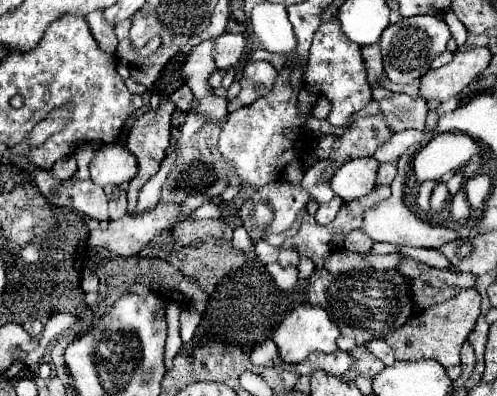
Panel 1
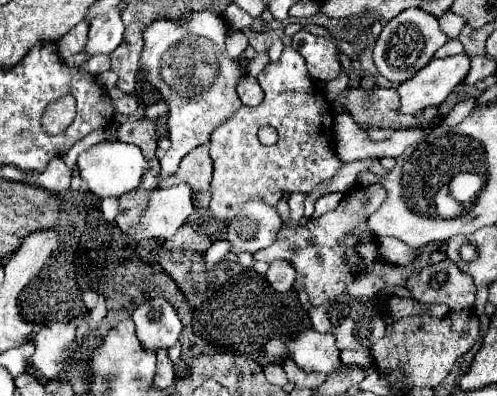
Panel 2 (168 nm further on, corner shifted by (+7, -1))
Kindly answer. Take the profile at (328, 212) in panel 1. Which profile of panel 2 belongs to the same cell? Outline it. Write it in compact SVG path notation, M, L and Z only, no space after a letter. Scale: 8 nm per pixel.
M327 193L327 195L319 197L319 199L315 201L315 213L313 213L313 217L321 217L323 213L333 211L333 209L339 205L341 197L343 197L343 193Z

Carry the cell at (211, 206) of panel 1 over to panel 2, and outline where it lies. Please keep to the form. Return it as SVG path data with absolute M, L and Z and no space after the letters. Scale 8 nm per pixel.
M187 183L163 189L159 187L151 193L141 225L137 225L133 231L127 233L127 241L135 243L153 237L169 239L187 221L191 211L193 211L191 187Z

